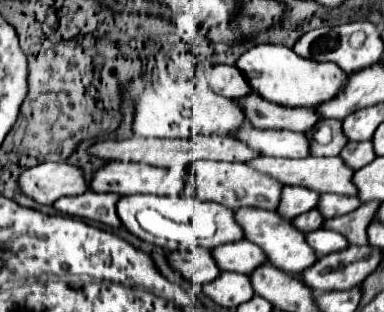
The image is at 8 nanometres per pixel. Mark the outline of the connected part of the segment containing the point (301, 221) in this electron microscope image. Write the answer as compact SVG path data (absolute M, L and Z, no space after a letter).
M311 209L311 211L305 211L303 215L297 215L293 221L291 221L299 231L303 233L309 233L309 231L315 231L323 225L323 215L317 211L317 209Z

